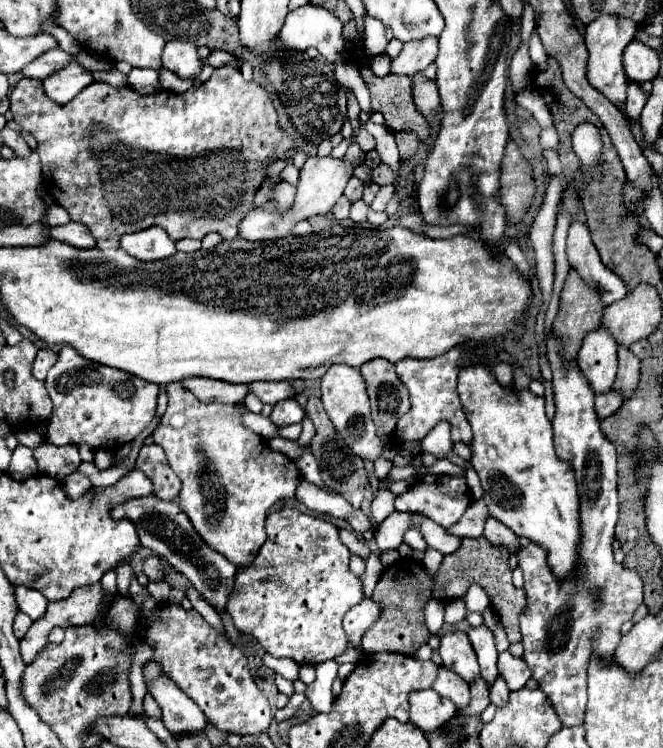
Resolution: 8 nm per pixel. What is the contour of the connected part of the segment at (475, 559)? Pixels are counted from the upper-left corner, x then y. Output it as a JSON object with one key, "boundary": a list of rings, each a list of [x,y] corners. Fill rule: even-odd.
{"boundary":[[[485,536],[479,538],[461,538],[459,550],[453,554],[443,556],[443,562],[435,576],[429,576],[425,566],[417,564],[415,568],[407,572],[399,572],[399,568],[391,568],[379,578],[373,600],[381,604],[383,612],[379,620],[365,632],[363,636],[363,650],[365,652],[399,652],[413,656],[419,646],[423,646],[429,640],[429,630],[423,620],[423,606],[429,600],[449,602],[463,598],[467,588],[471,584],[479,584],[491,598],[491,608],[497,612],[497,618],[501,620],[509,642],[521,642],[521,630],[519,630],[519,616],[527,610],[527,598],[523,588],[515,588],[511,582],[511,568],[509,568],[509,552],[503,550],[503,546],[497,546],[487,542]]]}

